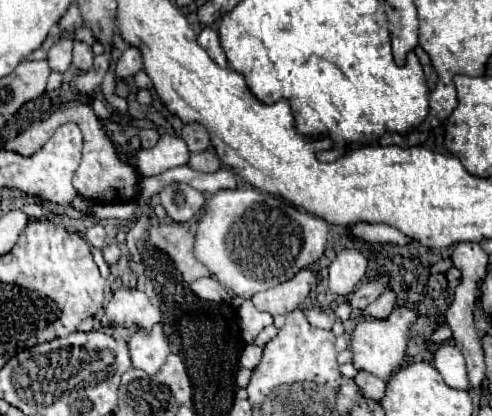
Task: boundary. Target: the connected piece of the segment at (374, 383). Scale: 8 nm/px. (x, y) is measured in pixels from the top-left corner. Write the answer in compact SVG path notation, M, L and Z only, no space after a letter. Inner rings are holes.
M360 370L358 374L356 374L356 384L358 384L358 388L368 396L368 398L374 398L374 400L382 400L384 398L384 390L386 390L386 382L382 380L382 378L378 378L378 376L374 376L374 374L370 374L370 372L364 372L364 370Z

